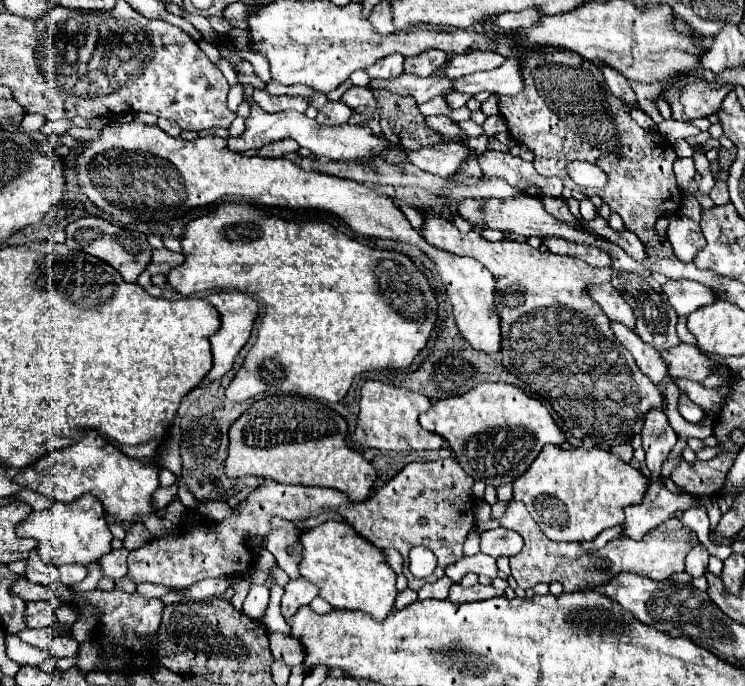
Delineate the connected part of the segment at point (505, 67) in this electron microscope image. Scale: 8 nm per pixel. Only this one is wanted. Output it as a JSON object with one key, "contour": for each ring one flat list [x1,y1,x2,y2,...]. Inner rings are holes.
{"contour":[[506,58,502,66,490,72,474,72,466,78,454,80,454,90,476,96,486,90,490,94,518,94,522,92,522,74,520,74,520,58]]}

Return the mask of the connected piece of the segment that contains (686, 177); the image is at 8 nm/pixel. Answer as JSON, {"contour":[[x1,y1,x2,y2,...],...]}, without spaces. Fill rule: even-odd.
{"contour":[[692,158,678,160,678,162,674,164,674,172,676,172,676,178,678,178,678,186,680,186,680,190,686,194,686,192,688,192,686,186,688,186,690,178,694,176,694,162,692,162]]}

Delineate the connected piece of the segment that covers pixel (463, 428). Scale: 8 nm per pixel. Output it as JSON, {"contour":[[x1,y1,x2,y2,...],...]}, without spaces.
{"contour":[[486,382,462,396,438,400,428,412,420,414,420,424,424,430,446,438,466,474,488,486,514,482,546,444,562,446,566,442,564,432,542,402,504,382]]}

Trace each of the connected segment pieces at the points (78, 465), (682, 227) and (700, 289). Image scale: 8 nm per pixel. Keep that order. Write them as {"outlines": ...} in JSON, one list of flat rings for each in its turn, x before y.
{"outlines":[[[88,430,78,444,58,452,50,452,34,464,22,468,14,476,14,484,40,492,50,498,50,502,64,504,74,502,74,498,90,492,116,520,138,522,140,514,152,512,152,494,158,488,158,468,142,466,140,460,122,454,96,430]],[[676,214,670,218,666,234,668,242,674,248,674,254,684,262,692,262,694,256,706,246,706,238,700,230,700,224,692,222,684,214]],[[670,280,662,286,662,292,666,294,678,316,688,316,700,306,706,306,716,300,716,294,710,288,690,280]]]}

